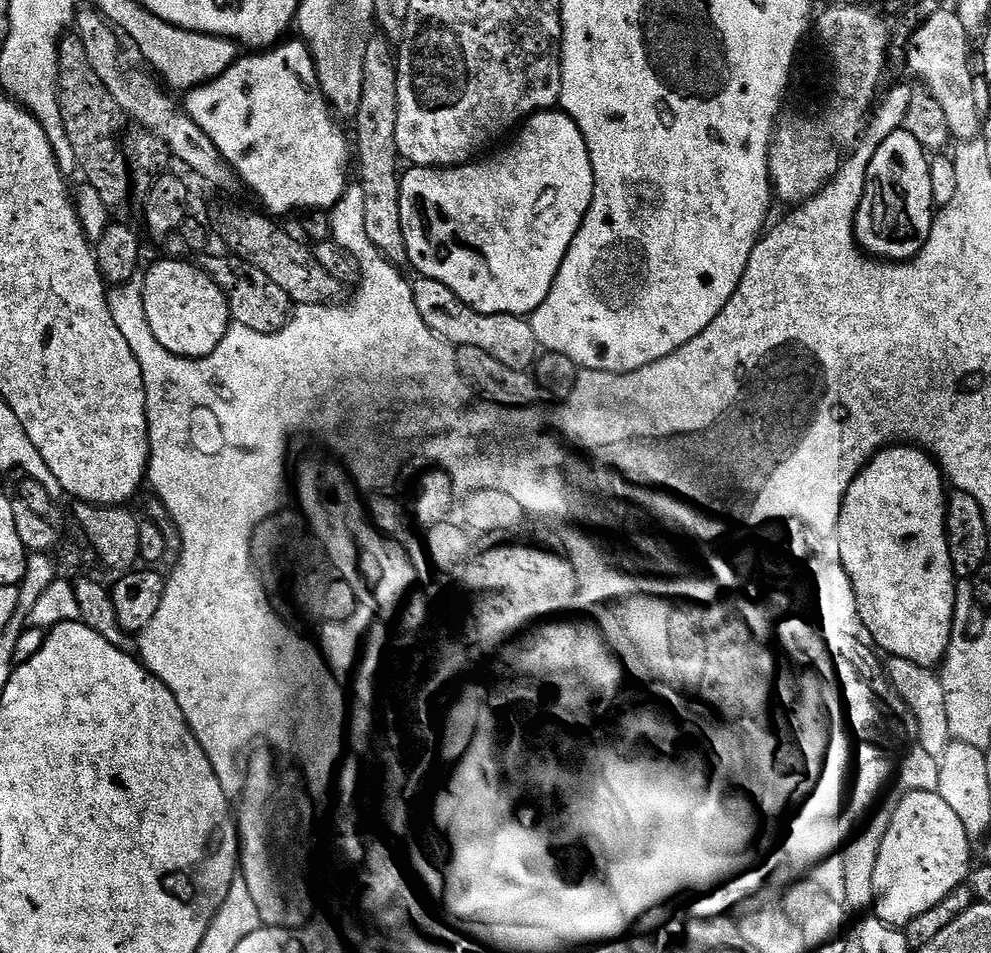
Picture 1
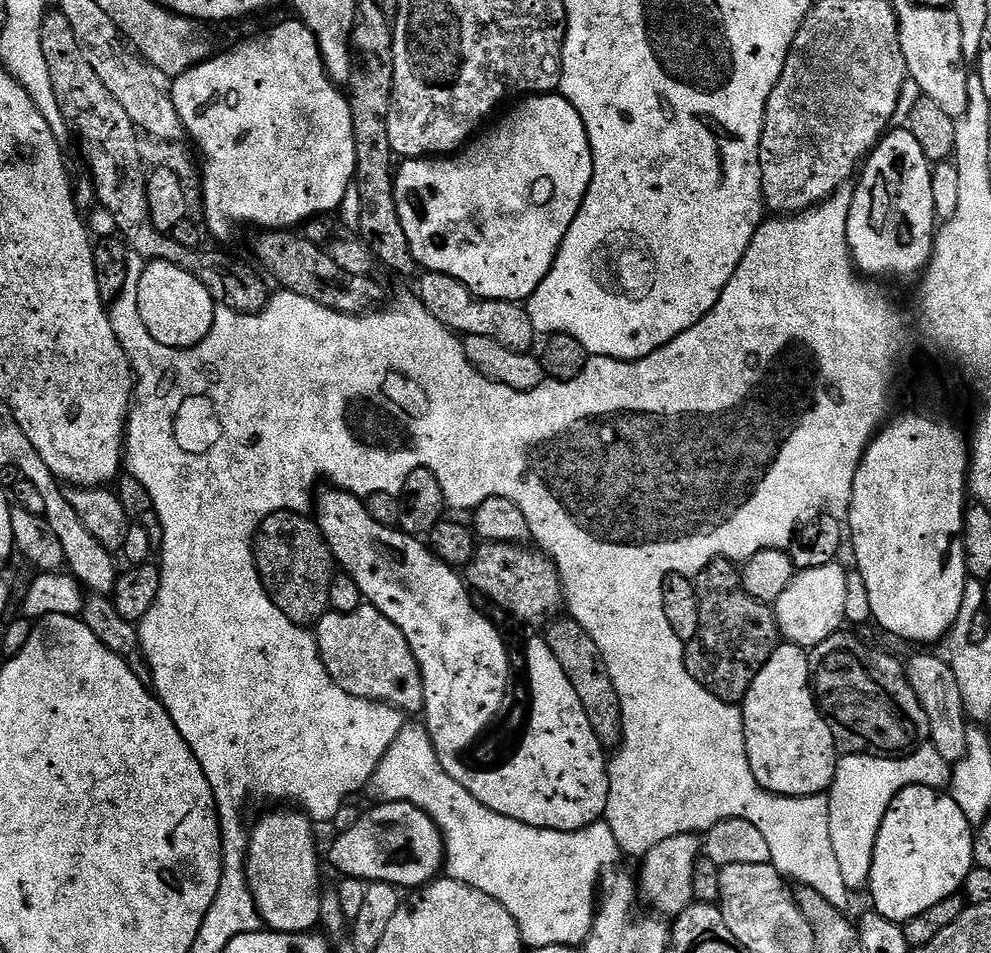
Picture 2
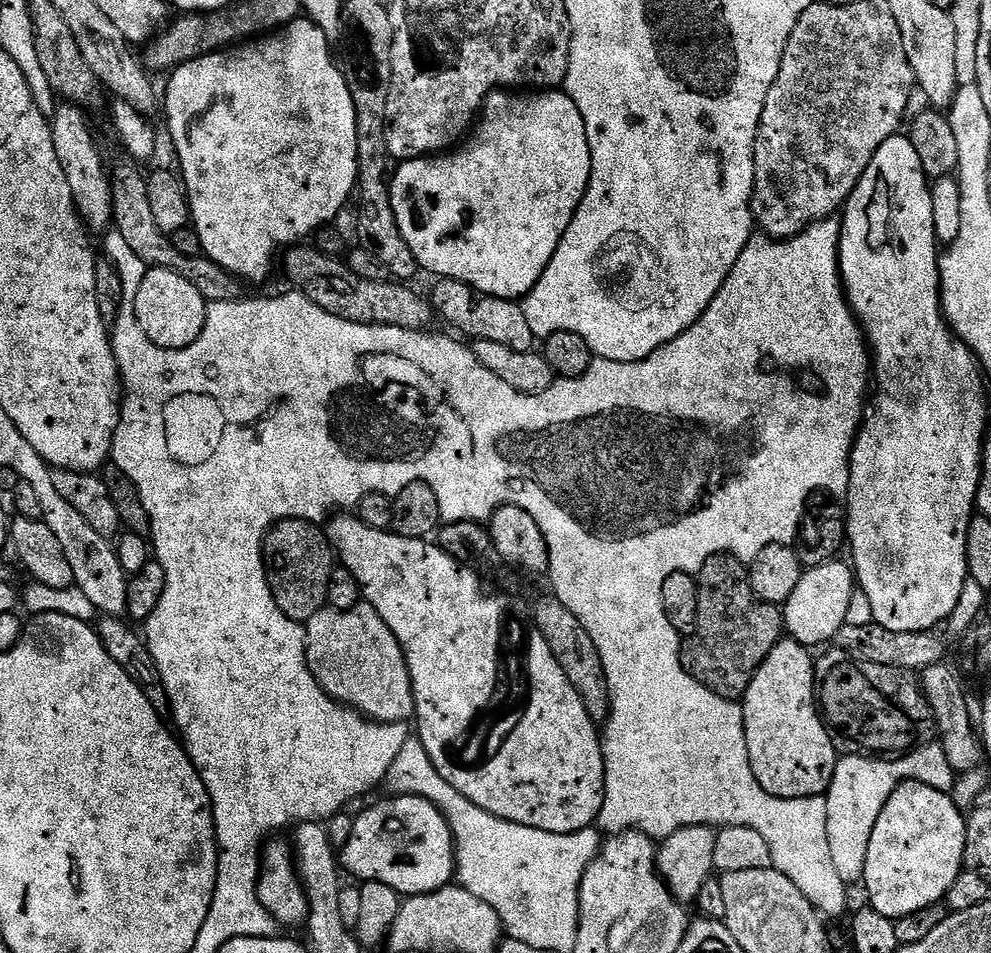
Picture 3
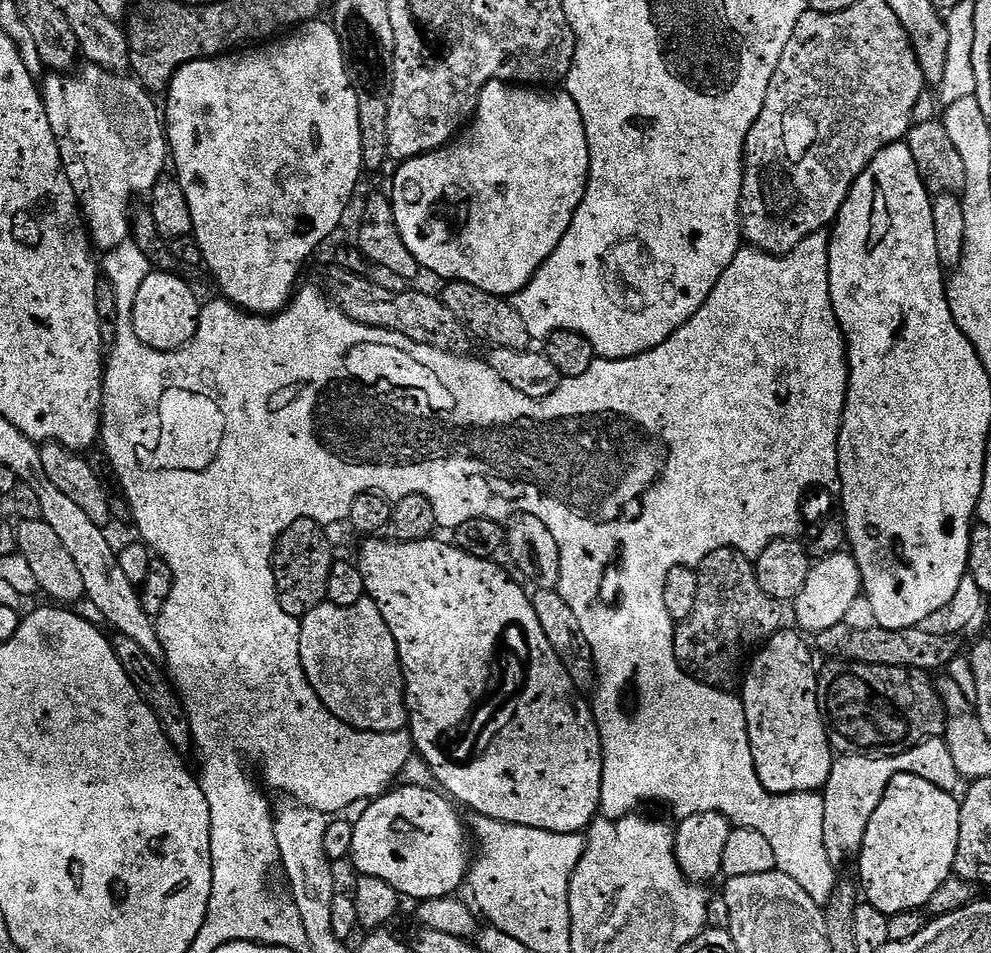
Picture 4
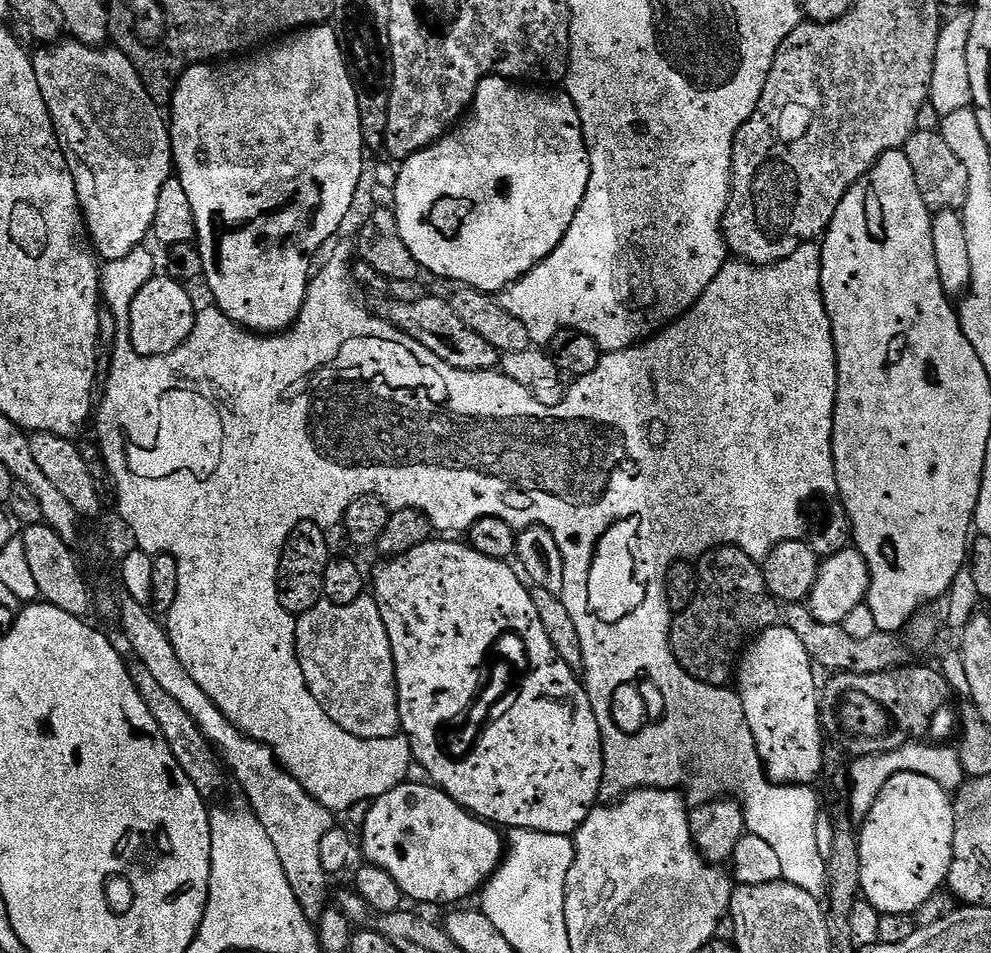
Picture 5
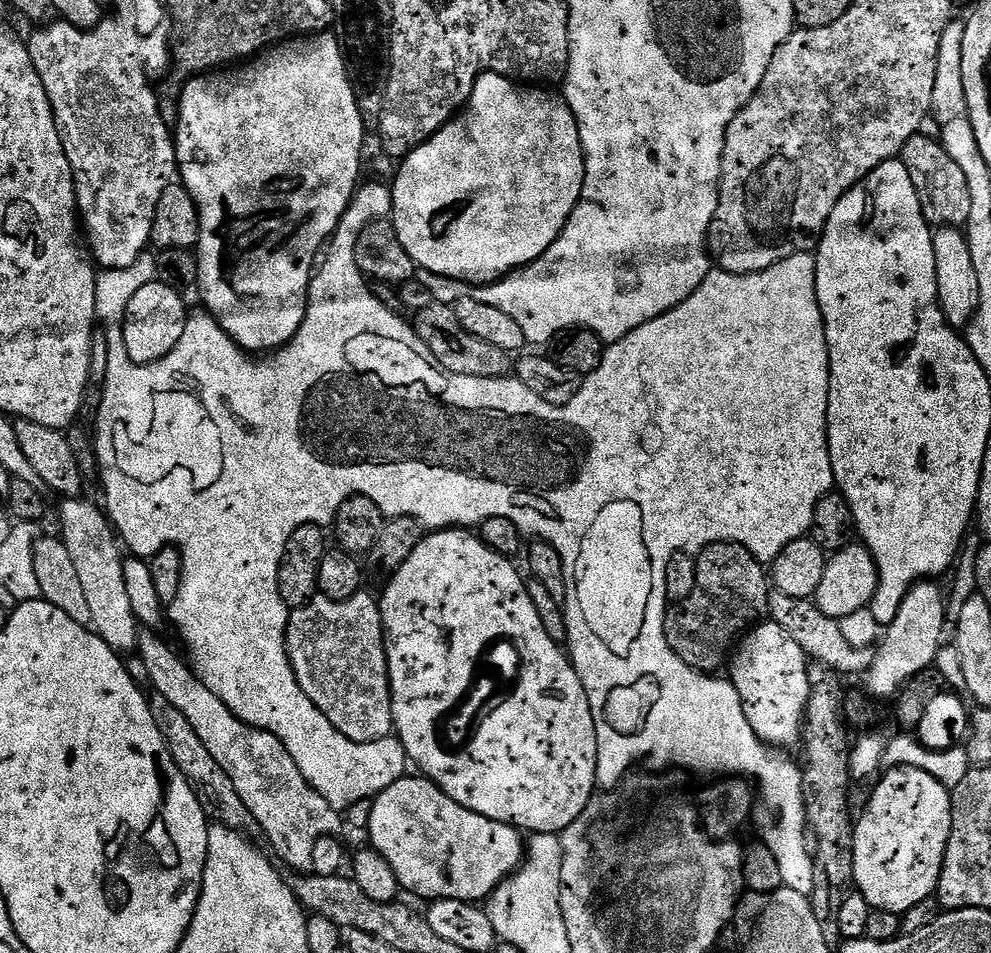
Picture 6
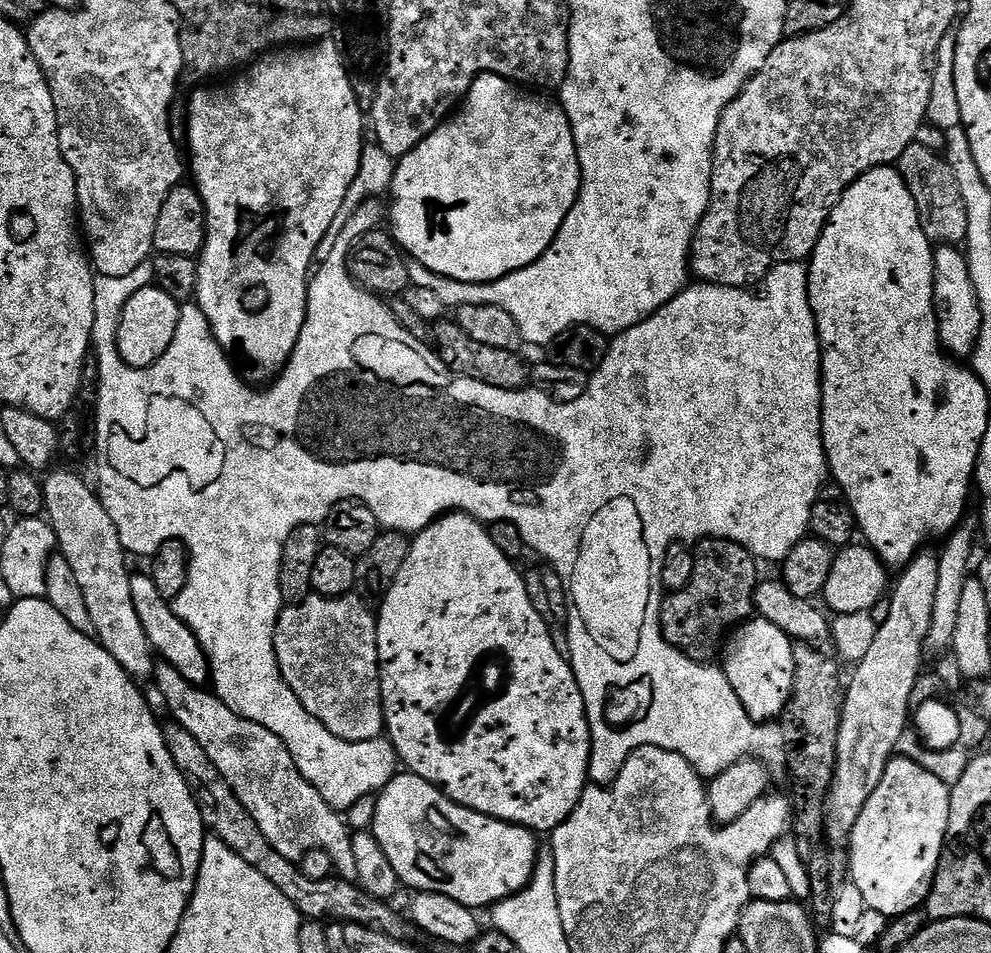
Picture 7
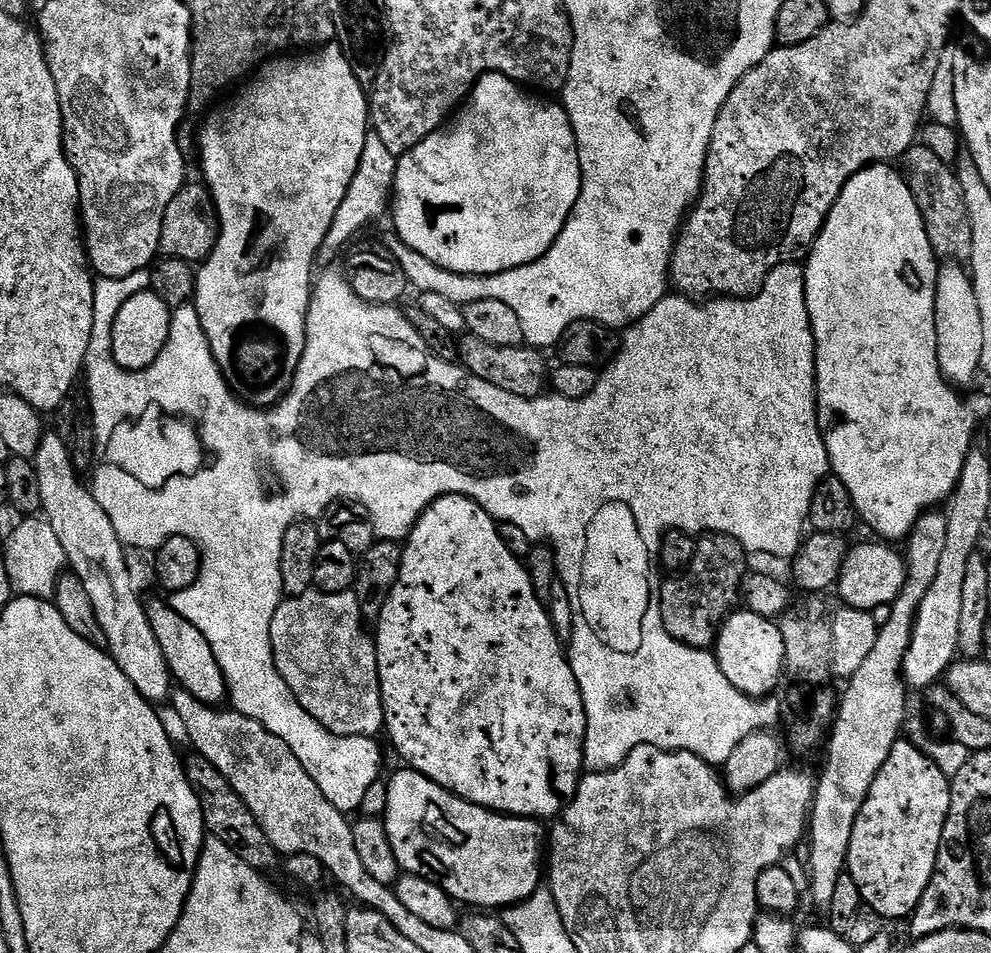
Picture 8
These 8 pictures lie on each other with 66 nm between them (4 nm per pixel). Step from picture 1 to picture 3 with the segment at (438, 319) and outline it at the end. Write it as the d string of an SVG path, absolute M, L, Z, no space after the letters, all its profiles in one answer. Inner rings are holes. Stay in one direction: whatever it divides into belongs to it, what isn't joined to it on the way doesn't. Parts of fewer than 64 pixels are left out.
M443 278L435 281L432 288L430 303L432 311L440 316L448 324L453 324L460 332L465 332L472 340L489 340L499 342L501 346L510 346L510 350L530 352L534 348L534 337L526 322L526 314L523 307L515 300L503 300L497 296L487 296L468 284L457 280Z

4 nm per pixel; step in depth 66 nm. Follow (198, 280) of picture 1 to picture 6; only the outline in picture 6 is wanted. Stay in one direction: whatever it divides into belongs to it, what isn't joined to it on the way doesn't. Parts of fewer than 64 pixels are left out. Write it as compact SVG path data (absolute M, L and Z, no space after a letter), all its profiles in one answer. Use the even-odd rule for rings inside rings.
M153 282L139 288L134 298L130 298L124 319L124 341L126 354L130 354L135 364L158 362L178 346L178 338L182 338L190 315L190 308L180 296L183 295L169 284Z

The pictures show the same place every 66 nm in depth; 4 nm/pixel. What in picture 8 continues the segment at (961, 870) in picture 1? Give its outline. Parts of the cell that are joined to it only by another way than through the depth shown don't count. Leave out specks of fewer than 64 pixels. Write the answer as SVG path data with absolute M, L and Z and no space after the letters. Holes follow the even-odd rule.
M907 738L897 740L896 745L890 750L890 758L886 758L886 766L882 766L882 770L878 770L878 778L874 778L874 786L870 786L870 794L866 794L866 802L858 814L858 822L854 822L854 834L850 838L850 850L846 865L847 875L852 876L858 886L861 901L867 907L873 908L878 915L884 917L885 921L904 920L911 917L912 913L915 912L918 902L936 869L936 859L942 842L942 830L946 826L946 818L950 814L951 797L952 785L949 776L942 774L942 770L938 770L936 763L930 758L926 758L926 754L922 754L922 750L915 748Z

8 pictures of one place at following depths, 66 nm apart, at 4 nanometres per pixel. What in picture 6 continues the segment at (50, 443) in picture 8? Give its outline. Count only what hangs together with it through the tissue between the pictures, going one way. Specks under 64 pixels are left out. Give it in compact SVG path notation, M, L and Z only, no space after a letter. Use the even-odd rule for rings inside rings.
M68 498L60 508L60 529L58 535L66 550L70 550L70 559L78 570L86 602L90 606L91 627L97 636L101 636L110 647L121 654L137 651L136 639L141 634L134 611L130 608L129 595L125 587L123 564L125 557L118 543L118 533L112 527L105 509L99 503L91 504L85 498Z

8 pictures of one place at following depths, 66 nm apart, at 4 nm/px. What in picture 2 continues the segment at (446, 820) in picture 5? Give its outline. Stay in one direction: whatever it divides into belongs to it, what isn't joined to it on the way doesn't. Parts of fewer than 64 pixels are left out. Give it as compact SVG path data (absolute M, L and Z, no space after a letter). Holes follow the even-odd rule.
M405 800L380 802L377 805L377 808L365 811L360 821L350 826L350 830L335 837L337 840L333 842L328 858L326 854L327 862L329 860L341 872L341 877L378 884L394 884L401 890L416 890L432 883L445 867L444 837L441 836L438 826L418 806L407 804Z

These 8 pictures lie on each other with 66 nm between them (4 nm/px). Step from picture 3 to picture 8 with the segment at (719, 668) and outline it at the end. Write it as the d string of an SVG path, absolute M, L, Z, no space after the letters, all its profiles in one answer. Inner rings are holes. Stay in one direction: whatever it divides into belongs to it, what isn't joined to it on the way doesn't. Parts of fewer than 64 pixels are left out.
M721 532L701 535L696 540L694 558L690 566L679 574L669 575L660 585L660 613L662 626L666 626L666 634L691 648L711 649L715 645L717 634L720 633L720 627L733 612L737 611L741 603L740 587L750 571L748 559L750 559L749 553L734 538Z

